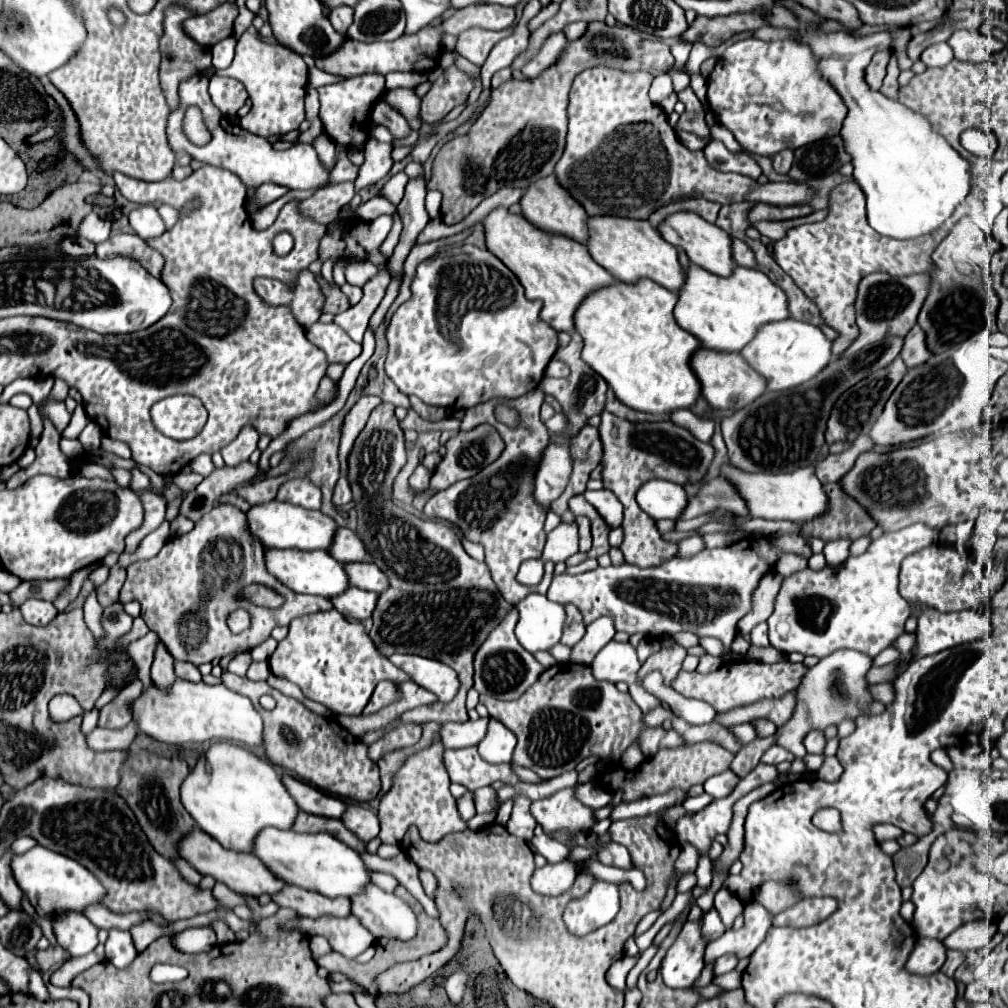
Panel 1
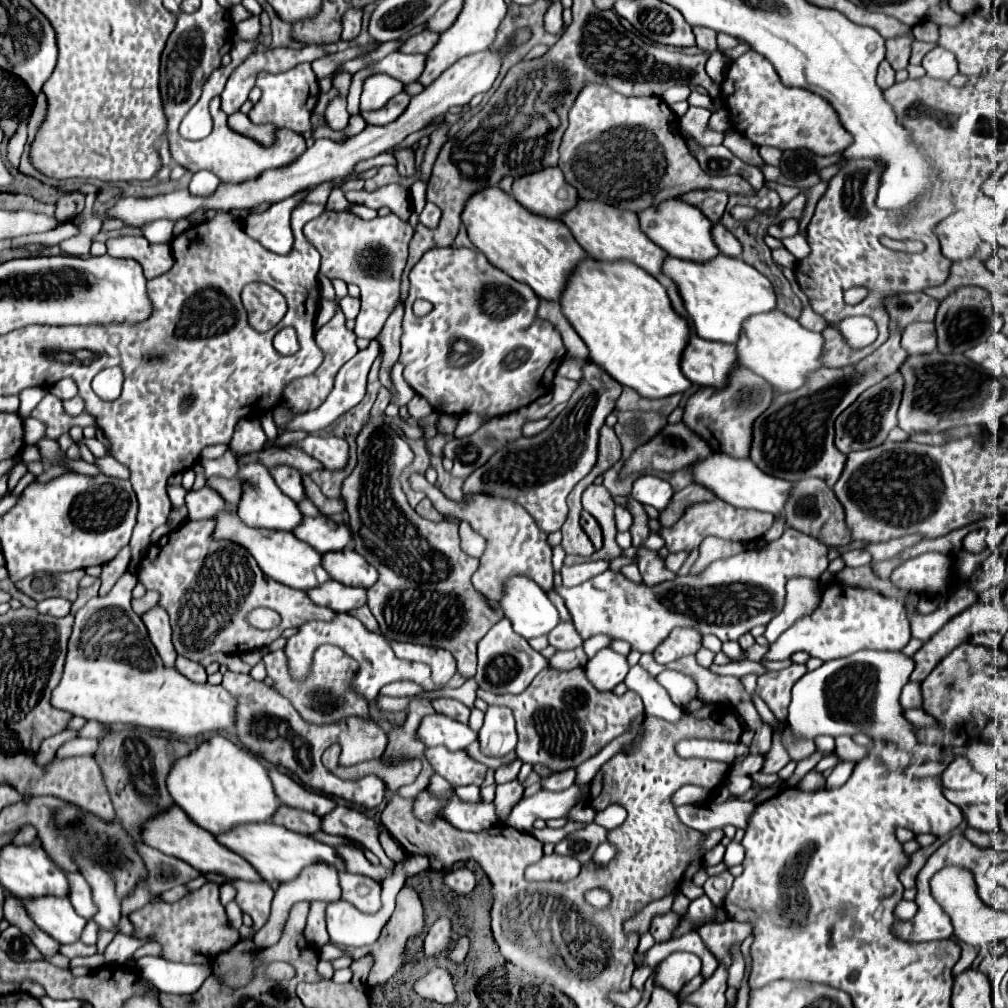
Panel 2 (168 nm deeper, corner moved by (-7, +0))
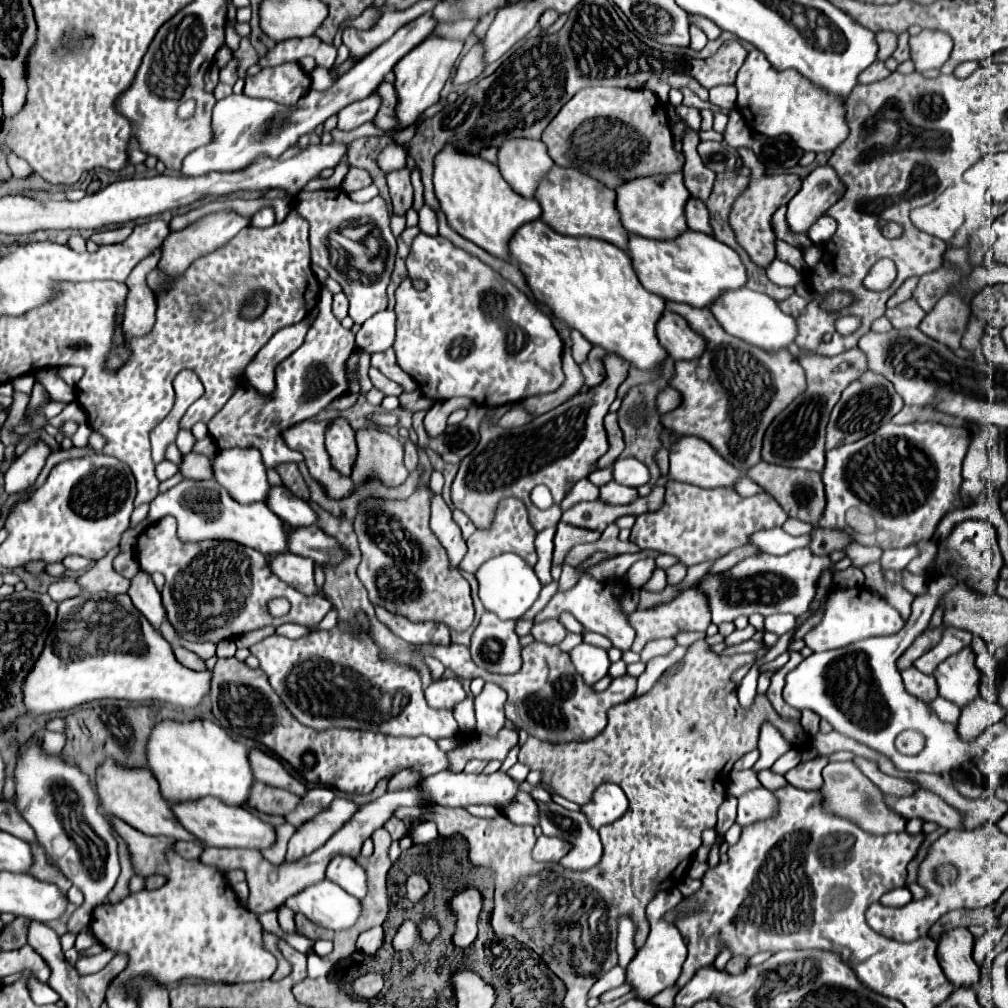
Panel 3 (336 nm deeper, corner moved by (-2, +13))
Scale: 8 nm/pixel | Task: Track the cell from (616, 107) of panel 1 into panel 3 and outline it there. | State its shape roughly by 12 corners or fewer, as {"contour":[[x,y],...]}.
{"contour":[[584,87],[544,129],[610,189],[684,169],[650,89]]}

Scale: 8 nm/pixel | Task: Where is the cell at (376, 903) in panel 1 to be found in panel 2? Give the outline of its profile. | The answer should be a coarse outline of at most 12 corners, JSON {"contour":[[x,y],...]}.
{"contour":[[339,872],[341,898],[361,912],[381,908],[381,886],[367,876]]}

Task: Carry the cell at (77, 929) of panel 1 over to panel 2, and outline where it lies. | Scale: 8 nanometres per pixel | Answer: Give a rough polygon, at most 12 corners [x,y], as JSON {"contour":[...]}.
{"contour":[[69,898],[25,902],[37,928],[57,942],[79,940],[87,922]]}

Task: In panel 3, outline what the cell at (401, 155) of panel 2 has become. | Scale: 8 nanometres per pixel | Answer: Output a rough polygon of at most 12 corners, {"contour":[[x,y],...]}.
{"contour":[[410,169],[386,175],[394,213],[404,215],[412,205]]}

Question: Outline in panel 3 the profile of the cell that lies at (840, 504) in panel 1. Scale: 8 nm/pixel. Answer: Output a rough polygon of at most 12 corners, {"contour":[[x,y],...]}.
{"contour":[[760,461],[748,477],[788,517],[812,523],[826,507],[820,473]]}

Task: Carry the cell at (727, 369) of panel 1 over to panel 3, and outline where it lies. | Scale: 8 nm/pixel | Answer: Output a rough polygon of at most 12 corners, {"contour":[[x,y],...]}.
{"contour":[[664,311],[656,331],[674,361],[700,359],[706,339]]}

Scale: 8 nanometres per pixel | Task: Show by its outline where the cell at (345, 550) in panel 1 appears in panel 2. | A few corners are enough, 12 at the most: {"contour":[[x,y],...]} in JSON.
{"contour":[[305,516],[293,534],[321,554],[351,540],[345,524]]}

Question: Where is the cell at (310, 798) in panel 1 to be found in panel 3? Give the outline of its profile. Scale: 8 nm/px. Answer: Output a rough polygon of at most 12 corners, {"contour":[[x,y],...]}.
{"contour":[[262,749],[250,751],[256,781],[288,789],[298,797],[308,793],[276,757]]}

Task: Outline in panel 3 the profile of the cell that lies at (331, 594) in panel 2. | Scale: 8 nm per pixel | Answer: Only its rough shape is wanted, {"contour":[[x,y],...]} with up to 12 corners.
{"contour":[[276,555],[272,573],[304,595],[320,595],[312,559]]}

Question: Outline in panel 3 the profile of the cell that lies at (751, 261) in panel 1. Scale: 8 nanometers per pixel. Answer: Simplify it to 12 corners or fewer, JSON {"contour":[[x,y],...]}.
{"contour":[[690,197],[688,229],[712,235],[710,213],[702,201]]}

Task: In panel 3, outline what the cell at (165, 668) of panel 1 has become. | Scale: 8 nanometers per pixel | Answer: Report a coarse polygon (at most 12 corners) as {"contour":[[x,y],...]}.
{"contour":[[138,571],[128,595],[156,631],[166,621],[160,591]]}

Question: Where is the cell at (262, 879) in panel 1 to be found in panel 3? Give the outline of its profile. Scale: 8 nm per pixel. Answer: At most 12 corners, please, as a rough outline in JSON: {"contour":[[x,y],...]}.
{"contour":[[152,771],[96,773],[102,807],[144,835],[200,839],[176,819]]}

